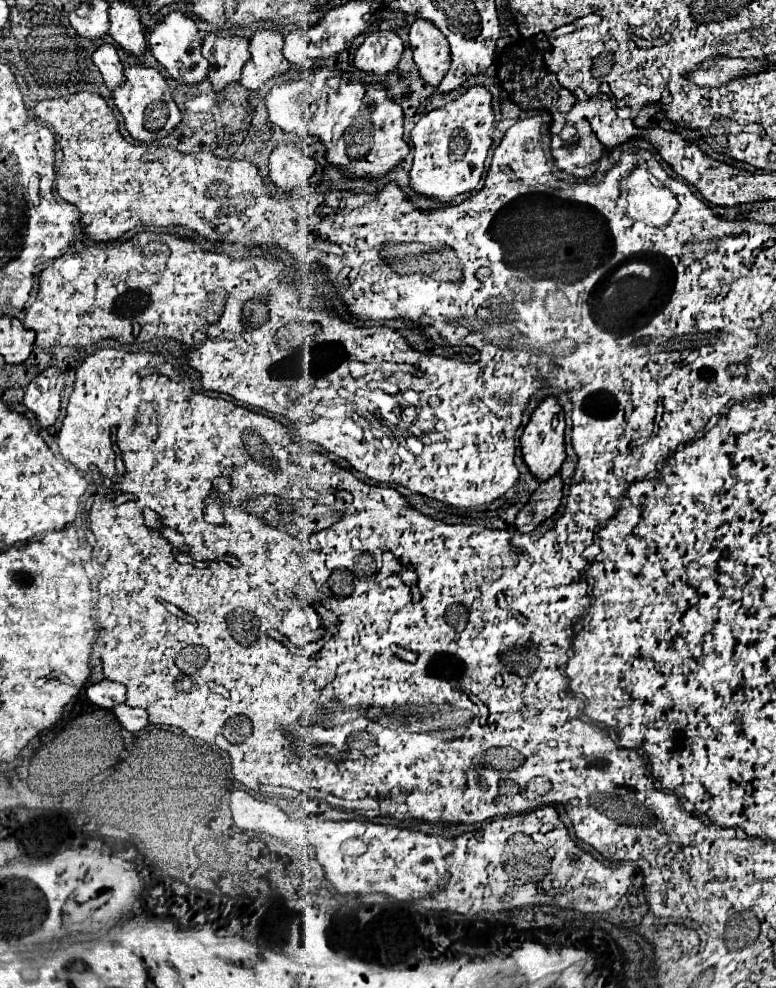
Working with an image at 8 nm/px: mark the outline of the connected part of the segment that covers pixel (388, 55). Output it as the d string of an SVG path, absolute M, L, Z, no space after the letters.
M375 31L355 51L355 67L365 73L393 71L401 59L403 41L395 31Z

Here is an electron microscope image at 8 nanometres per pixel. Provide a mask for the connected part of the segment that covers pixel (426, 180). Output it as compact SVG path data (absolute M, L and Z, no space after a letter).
M485 85L465 87L465 91L449 105L433 109L417 121L411 129L413 141L413 167L411 187L427 197L449 203L453 197L465 191L473 191L481 177L487 153L491 149L491 133L495 123L493 99Z

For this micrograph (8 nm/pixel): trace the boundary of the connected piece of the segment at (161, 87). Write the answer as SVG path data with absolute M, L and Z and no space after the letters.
M123 63L123 73L125 73L125 83L121 83L113 91L115 109L123 115L127 131L137 141L159 143L181 121L181 113L173 101L167 79L155 67L145 67L141 63L135 63L135 65Z

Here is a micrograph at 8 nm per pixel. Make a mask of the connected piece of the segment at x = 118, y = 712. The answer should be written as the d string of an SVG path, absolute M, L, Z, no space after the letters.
M119 703L111 709L115 713L115 717L119 719L119 723L127 729L127 731L141 731L143 727L147 727L147 711L139 709L139 707L129 707L125 703Z

